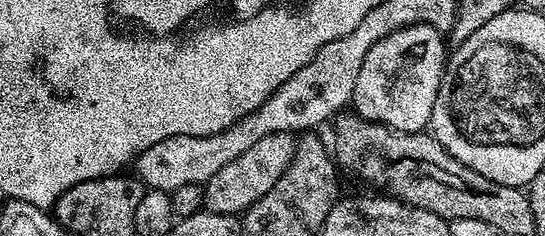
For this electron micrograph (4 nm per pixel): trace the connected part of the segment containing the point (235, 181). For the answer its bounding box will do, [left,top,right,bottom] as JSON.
[203,132,296,217]

